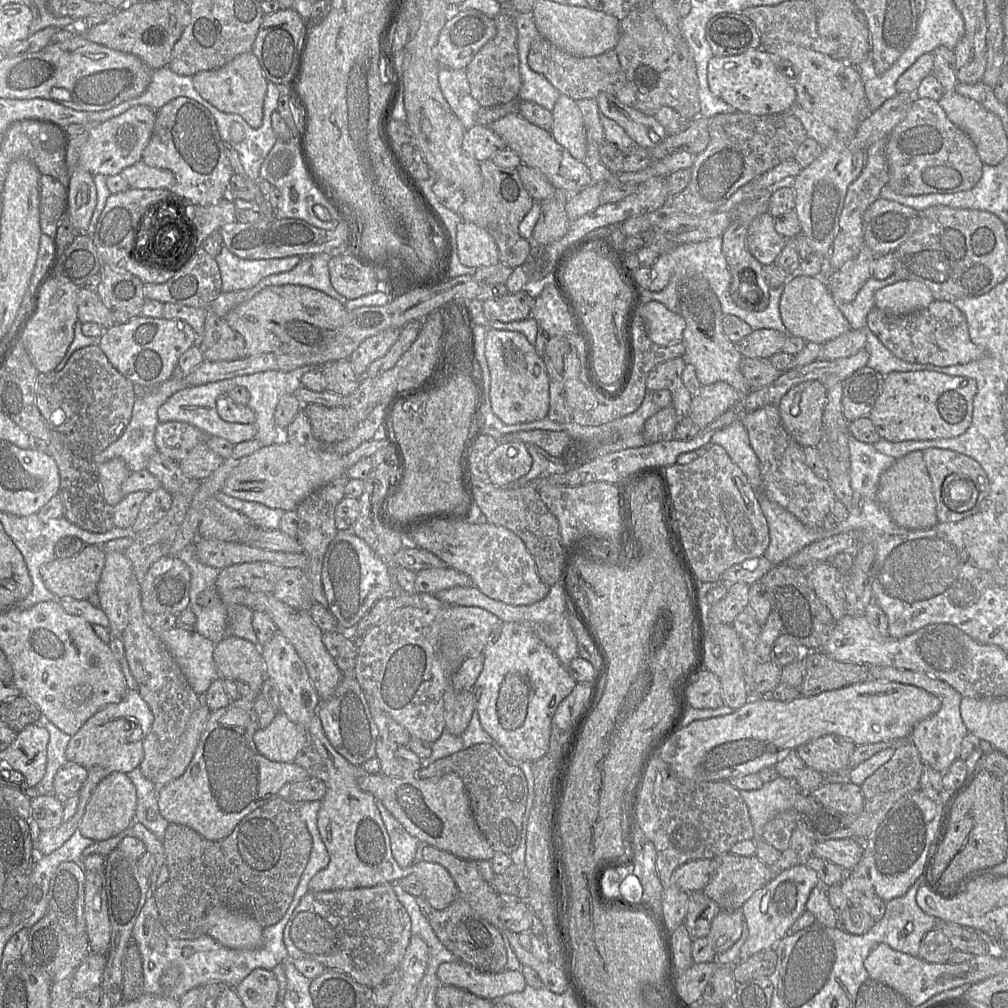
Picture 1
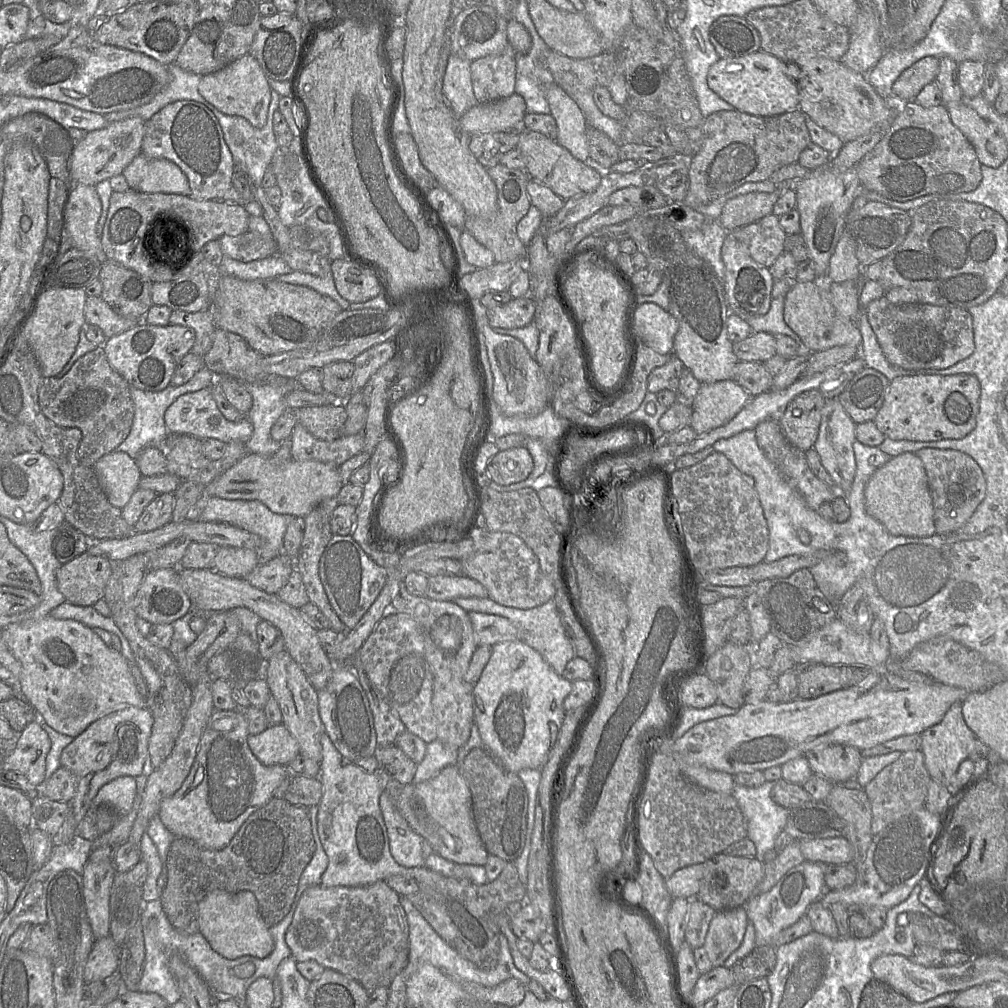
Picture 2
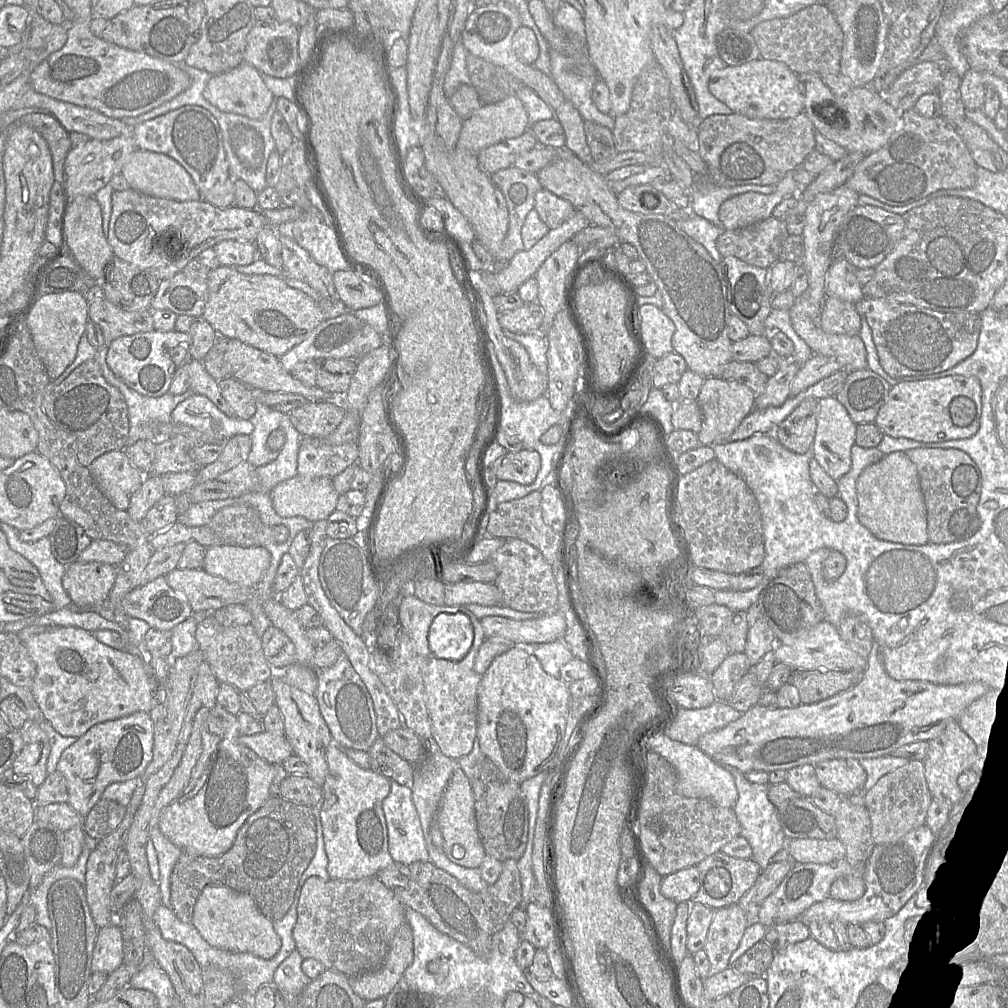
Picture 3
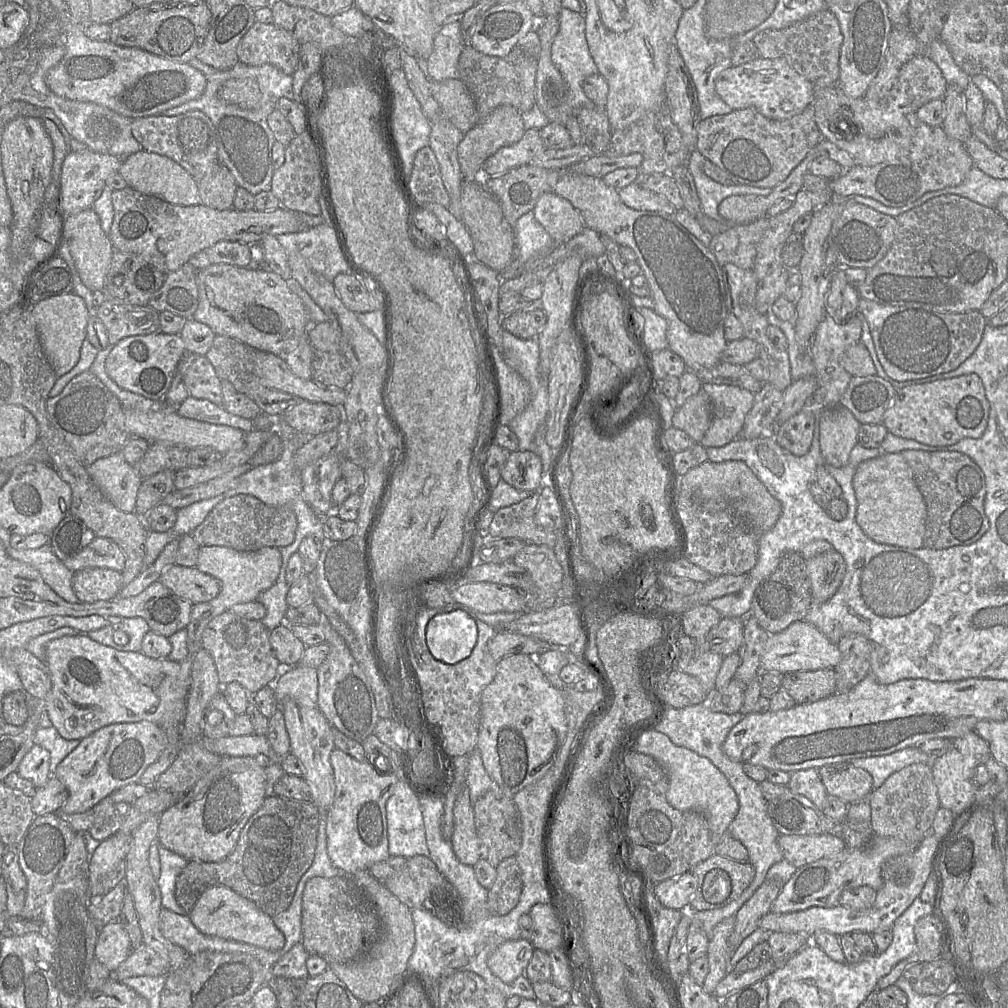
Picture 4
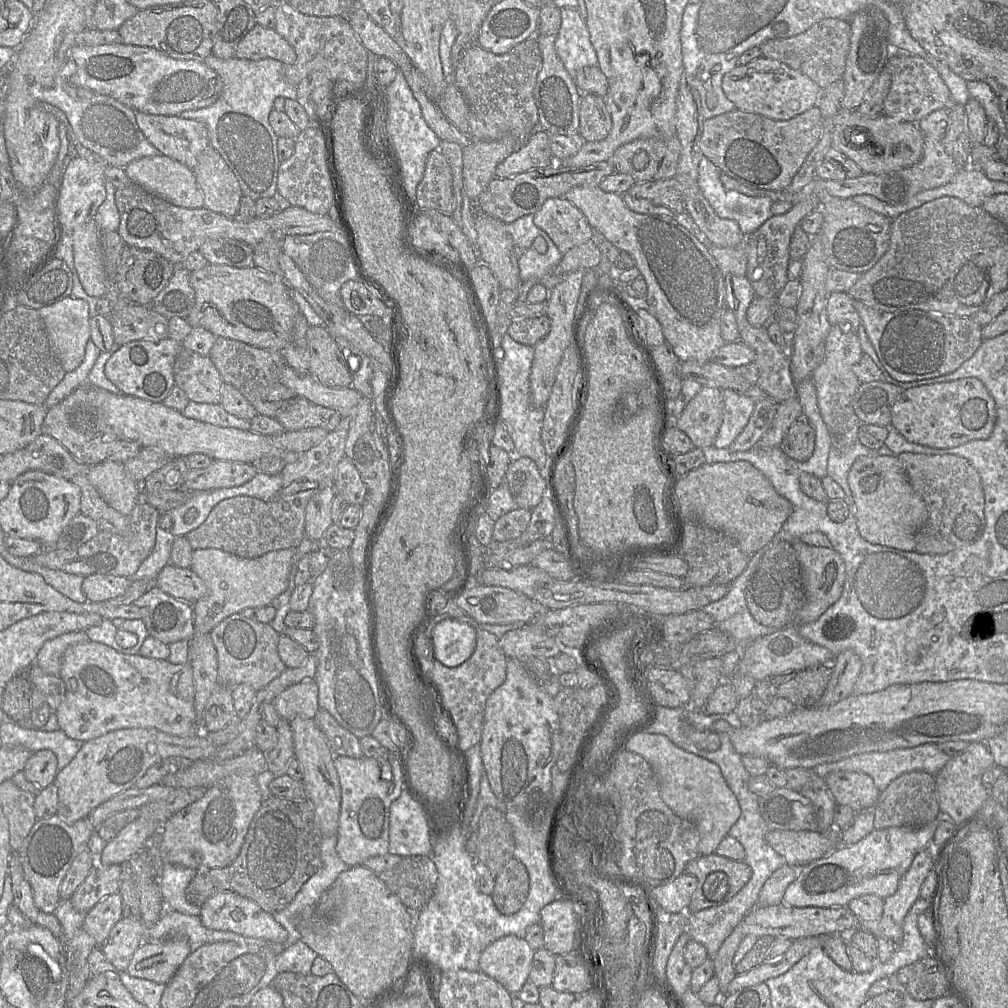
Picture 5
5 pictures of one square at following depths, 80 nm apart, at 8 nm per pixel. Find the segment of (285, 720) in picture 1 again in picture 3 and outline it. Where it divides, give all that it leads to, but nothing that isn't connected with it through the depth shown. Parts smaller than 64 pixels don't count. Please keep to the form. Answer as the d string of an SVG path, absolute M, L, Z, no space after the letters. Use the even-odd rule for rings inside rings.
M264 730L253 735L240 735L239 742L271 764L282 764L293 755L293 749L285 734L273 734Z

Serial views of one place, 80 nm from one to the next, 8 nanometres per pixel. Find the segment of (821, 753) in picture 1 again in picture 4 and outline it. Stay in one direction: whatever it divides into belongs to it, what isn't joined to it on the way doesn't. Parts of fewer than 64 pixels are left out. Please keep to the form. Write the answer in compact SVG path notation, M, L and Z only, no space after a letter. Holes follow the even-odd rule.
M840 762L818 769L828 795L838 797L847 804L866 799L873 790L872 776L850 762Z

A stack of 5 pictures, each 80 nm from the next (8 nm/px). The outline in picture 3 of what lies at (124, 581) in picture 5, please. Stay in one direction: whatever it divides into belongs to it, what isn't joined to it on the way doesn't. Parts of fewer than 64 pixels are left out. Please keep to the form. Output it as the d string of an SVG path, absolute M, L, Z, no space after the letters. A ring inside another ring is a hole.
M75 561L66 567L62 586L77 608L107 603L115 583L117 567L102 562Z

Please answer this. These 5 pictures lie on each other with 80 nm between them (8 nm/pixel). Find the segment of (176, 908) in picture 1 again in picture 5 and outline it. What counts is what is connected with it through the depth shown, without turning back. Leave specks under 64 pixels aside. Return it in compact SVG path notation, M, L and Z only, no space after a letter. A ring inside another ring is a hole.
M271 796L263 801L245 835L236 859L222 868L199 868L185 890L186 900L201 906L208 898L221 892L234 892L257 903L273 914L281 911L295 898L302 885L322 866L320 846L322 836L315 824L314 807L309 800L294 800Z

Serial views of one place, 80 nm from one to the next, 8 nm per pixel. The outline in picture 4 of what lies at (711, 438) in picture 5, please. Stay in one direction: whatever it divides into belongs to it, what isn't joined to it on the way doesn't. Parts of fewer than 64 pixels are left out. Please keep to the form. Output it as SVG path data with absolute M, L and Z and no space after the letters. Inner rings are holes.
M701 389L675 410L671 427L686 432L695 443L700 443L711 424L711 419L711 400L709 395Z

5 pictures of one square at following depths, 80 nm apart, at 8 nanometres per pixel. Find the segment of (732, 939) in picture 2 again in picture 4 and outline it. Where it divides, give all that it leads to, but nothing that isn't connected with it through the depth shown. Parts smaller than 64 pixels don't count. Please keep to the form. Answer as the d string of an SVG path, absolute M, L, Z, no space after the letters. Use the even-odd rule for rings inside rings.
M735 916L729 917L718 923L712 931L712 937L708 943L707 958L709 972L702 985L704 991L713 994L717 984L733 971L730 966L730 959L733 952L728 946L728 938L734 930Z

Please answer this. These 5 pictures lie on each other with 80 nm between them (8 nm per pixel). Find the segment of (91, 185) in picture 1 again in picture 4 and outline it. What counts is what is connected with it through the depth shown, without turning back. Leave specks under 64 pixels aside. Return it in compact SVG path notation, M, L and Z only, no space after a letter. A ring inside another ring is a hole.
M93 208L66 216L64 233L83 284L91 291L103 290L114 248L101 227L99 216Z

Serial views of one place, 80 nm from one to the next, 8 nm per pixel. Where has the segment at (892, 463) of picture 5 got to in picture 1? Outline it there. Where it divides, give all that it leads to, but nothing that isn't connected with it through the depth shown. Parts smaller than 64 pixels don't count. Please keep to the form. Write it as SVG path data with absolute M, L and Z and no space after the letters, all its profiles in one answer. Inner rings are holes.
M913 451L897 459L882 473L878 483L877 501L901 528L921 530L931 528L938 523L932 482L921 451Z

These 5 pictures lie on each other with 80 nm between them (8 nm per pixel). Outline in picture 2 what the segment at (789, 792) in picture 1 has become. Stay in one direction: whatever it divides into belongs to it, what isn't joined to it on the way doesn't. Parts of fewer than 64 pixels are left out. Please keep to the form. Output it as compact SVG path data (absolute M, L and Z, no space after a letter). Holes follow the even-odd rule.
M770 781L755 788L735 784L732 792L746 820L747 838L755 844L756 858L761 861L767 851L775 848L789 814L789 809L771 798L774 785Z

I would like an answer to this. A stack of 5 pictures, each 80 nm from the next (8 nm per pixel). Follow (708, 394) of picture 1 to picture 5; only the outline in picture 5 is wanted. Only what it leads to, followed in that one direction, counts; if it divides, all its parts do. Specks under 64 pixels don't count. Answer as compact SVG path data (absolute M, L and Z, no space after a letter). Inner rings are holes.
M732 389L721 390L723 398L723 420L713 444L715 448L726 449L747 425L754 410L755 401Z

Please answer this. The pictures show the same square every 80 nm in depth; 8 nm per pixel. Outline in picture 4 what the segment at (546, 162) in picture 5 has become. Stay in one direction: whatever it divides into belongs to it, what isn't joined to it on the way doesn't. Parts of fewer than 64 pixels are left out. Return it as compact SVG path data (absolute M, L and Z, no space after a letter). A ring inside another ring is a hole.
M527 129L516 143L500 148L483 163L483 175L495 176L531 163L531 160L546 149L539 129Z

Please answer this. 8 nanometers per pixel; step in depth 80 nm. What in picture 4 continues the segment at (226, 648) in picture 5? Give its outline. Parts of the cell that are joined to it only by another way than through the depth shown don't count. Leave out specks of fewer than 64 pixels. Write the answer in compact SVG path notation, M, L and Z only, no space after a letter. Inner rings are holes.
M229 611L207 624L202 633L202 647L211 654L221 685L237 682L249 693L255 694L264 686L273 684L282 665L271 648L270 632L260 620L245 619Z

